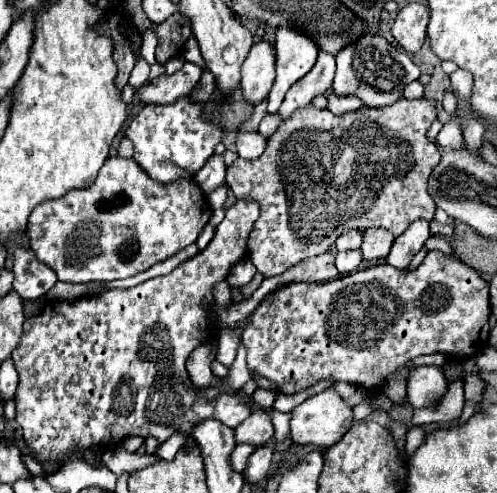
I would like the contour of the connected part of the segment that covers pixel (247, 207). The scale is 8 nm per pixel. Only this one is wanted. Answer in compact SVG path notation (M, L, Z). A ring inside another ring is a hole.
M235 202L225 212L209 246L195 258L179 264L171 274L151 278L127 290L111 288L71 302L53 302L37 316L25 320L21 348L17 348L17 356L13 356L19 372L15 408L17 424L23 428L23 440L35 458L57 462L69 452L119 444L127 436L153 436L163 444L177 432L191 434L191 430L207 418L237 428L249 416L249 410L231 394L219 394L209 400L203 388L191 382L185 366L197 346L215 342L215 332L211 330L217 324L213 320L213 288L247 256L247 238L257 218L257 204ZM73 376L79 376L77 384L71 382Z

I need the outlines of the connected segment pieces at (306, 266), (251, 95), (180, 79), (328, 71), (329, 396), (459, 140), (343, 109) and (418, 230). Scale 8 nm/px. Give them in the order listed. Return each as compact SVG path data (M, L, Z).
M329 250L325 254L301 260L299 264L291 266L287 272L283 272L275 278L263 280L259 290L263 296L267 296L269 292L273 292L285 284L291 284L291 282L327 282L337 276L339 276L339 272L335 268L335 252Z
M255 42L241 64L241 90L247 104L263 102L273 86L273 46L269 42Z
M185 62L185 66L173 76L161 74L157 80L143 86L141 100L145 104L173 104L175 100L189 96L191 90L199 84L201 76L203 76L201 66L193 62Z
M319 52L315 68L309 74L305 74L301 82L289 88L281 108L277 110L277 116L281 120L289 120L297 108L309 106L317 94L325 94L331 88L333 74L335 74L335 56L327 52Z
M331 388L307 398L303 404L295 406L289 414L291 414L291 420L289 420L291 440L293 440L293 444L301 444L301 446L307 446L307 444L333 446L333 444L337 444L337 440L341 440L341 436L351 426L351 408Z
M447 122L439 136L437 136L437 144L445 150L461 150L465 148L465 142L463 142L463 136L461 136L461 128L457 122Z
M333 90L327 92L327 98L329 98L329 106L327 108L335 116L343 116L347 112L357 112L359 108L365 106L361 100L357 100L357 96L335 96Z
M415 220L413 224L409 224L409 228L395 238L393 248L387 256L387 264L405 270L411 262L411 258L423 248L425 240L431 236L429 230L429 220Z

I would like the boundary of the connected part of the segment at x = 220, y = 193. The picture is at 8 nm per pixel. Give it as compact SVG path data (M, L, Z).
M225 184L219 190L213 190L211 194L207 194L207 200L209 200L209 204L211 204L213 210L219 210L223 206L225 198L227 198L227 186Z

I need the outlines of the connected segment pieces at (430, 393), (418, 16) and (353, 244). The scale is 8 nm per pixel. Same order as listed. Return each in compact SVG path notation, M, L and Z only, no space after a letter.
M421 366L407 380L407 398L413 408L431 408L447 392L449 380L439 366Z
M411 2L401 8L391 32L407 52L417 52L427 38L427 24L429 8L421 2Z
M345 230L337 240L335 240L335 250L351 250L361 246L361 232L357 230Z

